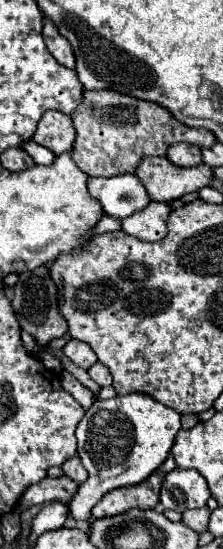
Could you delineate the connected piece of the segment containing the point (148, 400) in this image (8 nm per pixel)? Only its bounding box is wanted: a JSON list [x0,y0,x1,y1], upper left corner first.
[70,393,180,519]

